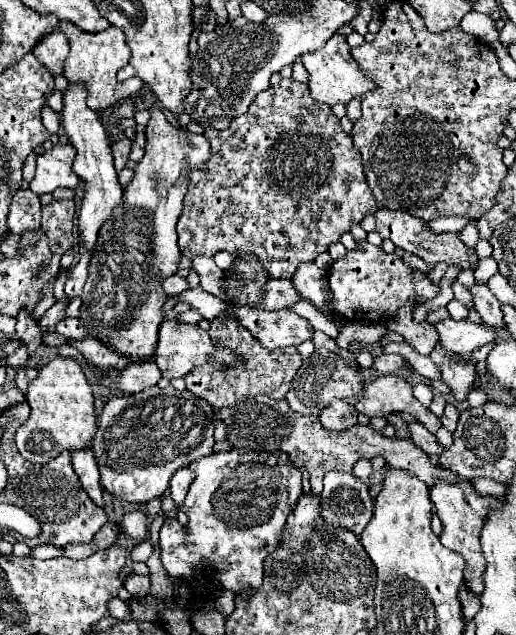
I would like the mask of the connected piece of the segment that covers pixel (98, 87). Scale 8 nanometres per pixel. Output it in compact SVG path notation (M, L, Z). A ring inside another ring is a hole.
M68 20L60 22L60 30L66 34L70 44L70 54L64 62L64 76L68 82L82 82L86 86L86 92L88 92L86 102L94 112L102 112L124 98L132 98L142 90L144 84L140 82L140 78L130 78L122 84L116 80L118 70L124 68L130 60L130 50L128 50L128 44L124 42L122 30L116 30L114 26L110 26L100 34L84 34Z

